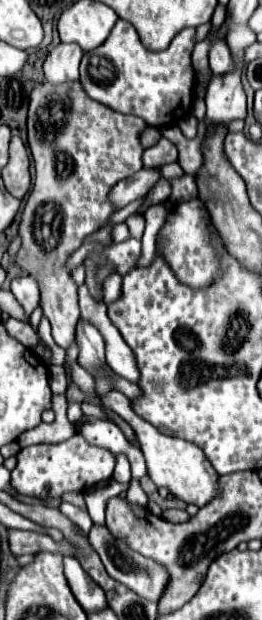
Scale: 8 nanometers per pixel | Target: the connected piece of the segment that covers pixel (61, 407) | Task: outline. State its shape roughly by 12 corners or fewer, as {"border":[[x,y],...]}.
{"border":[[54,395],[54,423],[24,431],[20,447],[62,443],[76,435],[66,395]]}

